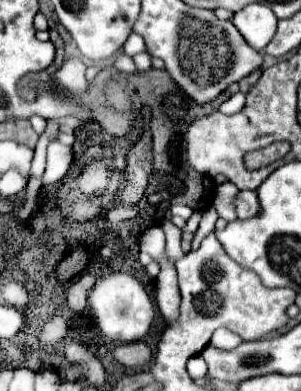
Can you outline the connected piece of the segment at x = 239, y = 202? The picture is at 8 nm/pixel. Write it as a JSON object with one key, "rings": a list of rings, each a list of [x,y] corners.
{"rings":[[[240,191],[234,199],[234,209],[238,219],[248,219],[258,213],[258,197],[254,191]]]}

